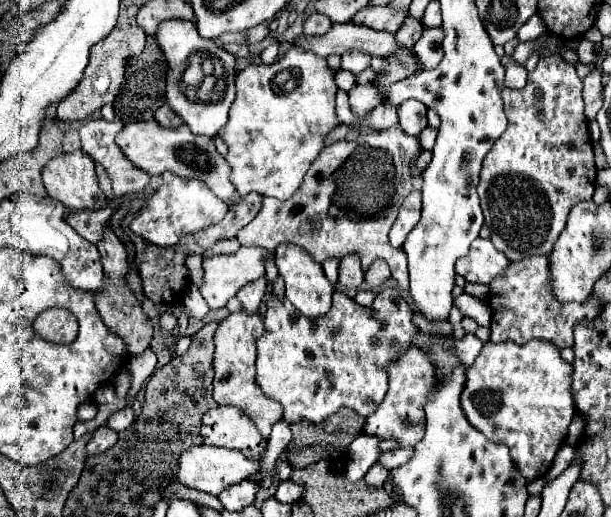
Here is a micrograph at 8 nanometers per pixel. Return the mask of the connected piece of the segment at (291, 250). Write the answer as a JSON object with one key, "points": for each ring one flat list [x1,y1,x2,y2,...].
{"points":[[278,245,276,249,276,265,278,271,284,279,286,285,286,299,306,317,314,319,314,317,322,317,324,313,328,313,330,305,332,305,332,293,334,293,334,285,328,283,328,279,324,277,324,269,320,263,316,263,312,257,308,257,308,253,304,253,302,247,296,245]]}

